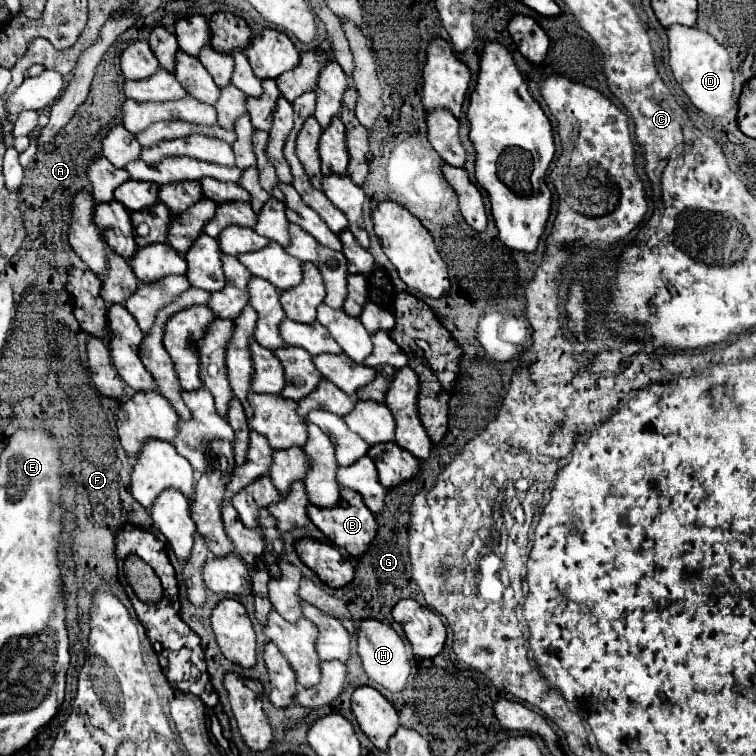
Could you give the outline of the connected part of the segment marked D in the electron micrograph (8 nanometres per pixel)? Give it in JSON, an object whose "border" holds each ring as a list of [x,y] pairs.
{"border":[[[671,25],[667,29],[667,37],[669,37],[669,65],[681,89],[687,93],[687,97],[699,111],[713,117],[723,117],[725,111],[731,109],[731,93],[733,93],[733,71],[725,47],[721,47],[709,33],[697,27]]]}

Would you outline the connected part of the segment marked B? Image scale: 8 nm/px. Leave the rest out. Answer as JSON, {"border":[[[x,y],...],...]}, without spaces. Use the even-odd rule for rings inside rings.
{"border":[[[341,487],[341,499],[335,507],[329,509],[321,509],[321,507],[309,507],[309,519],[315,523],[315,527],[329,537],[337,547],[345,549],[349,555],[357,557],[365,551],[365,547],[369,547],[369,543],[373,541],[373,535],[377,531],[377,523],[373,513],[365,507],[365,503],[361,503],[361,495],[357,495],[357,491],[351,491],[347,487]]]}

